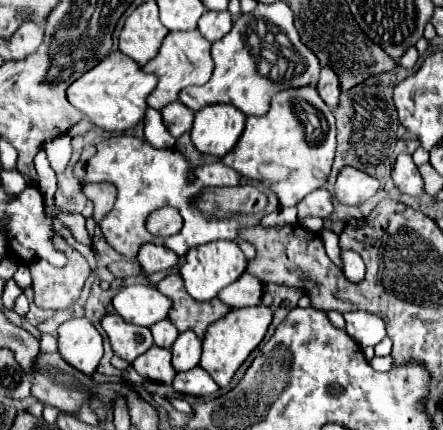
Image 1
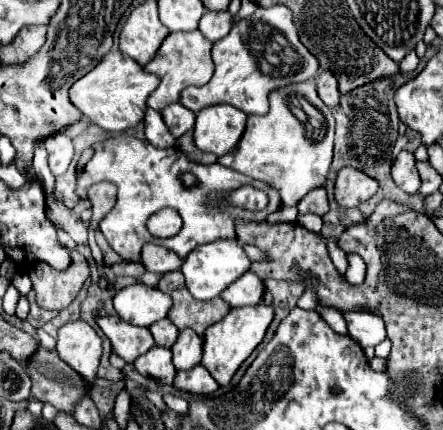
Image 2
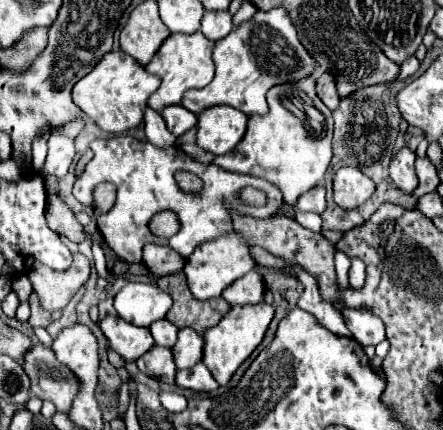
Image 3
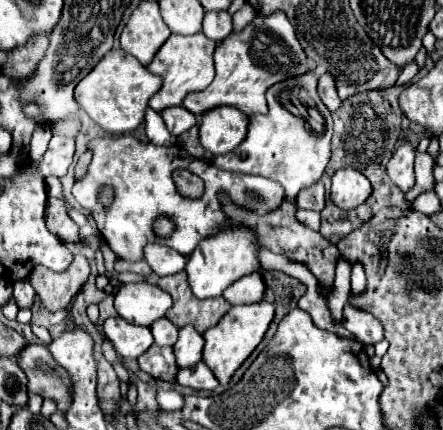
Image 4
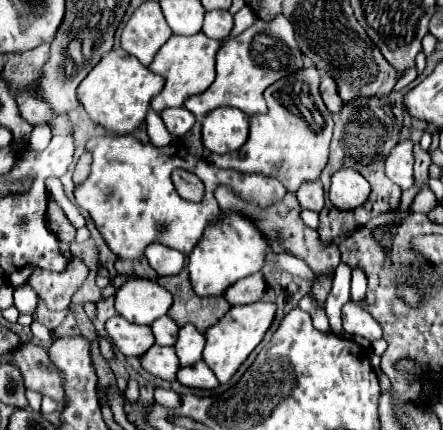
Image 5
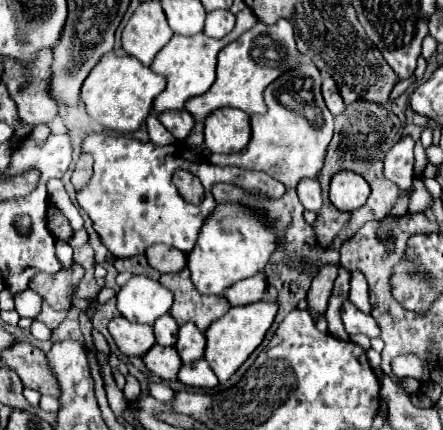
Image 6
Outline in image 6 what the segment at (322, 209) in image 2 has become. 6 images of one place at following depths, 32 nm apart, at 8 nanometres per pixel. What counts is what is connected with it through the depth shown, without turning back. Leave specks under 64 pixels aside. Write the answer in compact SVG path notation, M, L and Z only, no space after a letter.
M304 178L298 188L298 198L302 202L302 206L306 210L312 210L312 212L318 212L322 208L322 188L320 188L320 182L318 180L308 180Z

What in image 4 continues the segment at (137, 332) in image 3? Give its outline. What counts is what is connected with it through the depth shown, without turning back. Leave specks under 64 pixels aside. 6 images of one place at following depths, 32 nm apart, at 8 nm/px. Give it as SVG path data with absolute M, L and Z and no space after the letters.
M120 316L106 318L102 324L102 330L104 330L104 336L112 342L114 350L124 360L140 358L154 344L150 328L130 324Z

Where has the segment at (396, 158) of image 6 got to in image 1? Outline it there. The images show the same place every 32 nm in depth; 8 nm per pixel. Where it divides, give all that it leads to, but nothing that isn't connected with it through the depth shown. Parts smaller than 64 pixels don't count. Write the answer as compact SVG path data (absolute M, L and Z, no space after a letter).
M402 152L392 168L392 180L396 188L408 196L422 196L424 194L424 180L412 162L412 156L408 152Z

